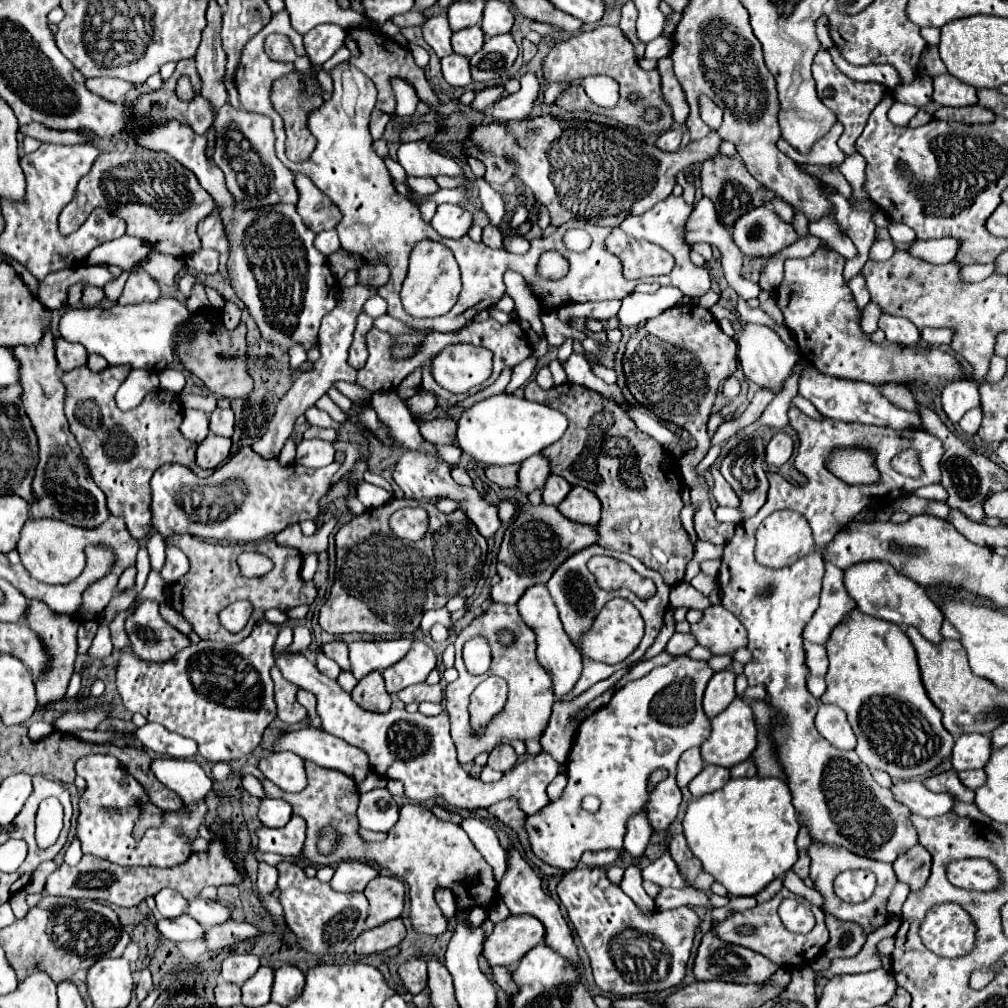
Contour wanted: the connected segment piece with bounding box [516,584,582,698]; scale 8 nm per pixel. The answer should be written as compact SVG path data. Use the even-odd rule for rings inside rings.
M536 584L536 586L530 586L520 602L516 602L518 606L518 612L520 612L520 618L534 630L536 634L536 658L538 662L544 666L544 670L550 674L552 682L554 682L554 692L556 692L556 698L562 698L566 692L572 690L572 686L578 682L580 678L580 670L582 670L582 656L580 652L576 650L576 646L570 642L568 634L564 632L562 628L562 622L558 618L558 610L548 594L548 588L544 584Z

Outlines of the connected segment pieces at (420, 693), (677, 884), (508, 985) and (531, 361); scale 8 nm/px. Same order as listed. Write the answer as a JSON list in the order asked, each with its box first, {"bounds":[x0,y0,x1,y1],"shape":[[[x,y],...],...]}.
[{"bounds":[398,682,444,704],"shape":[[[422,682],[422,684],[414,684],[414,686],[408,686],[408,688],[400,690],[398,698],[404,704],[410,704],[410,702],[442,702],[444,692],[442,692],[440,684],[428,686],[426,682]]]},{"bounds":[642,852,688,888],"shape":[[[664,852],[656,862],[648,864],[646,868],[642,868],[642,878],[650,880],[662,888],[670,886],[670,888],[688,888],[688,880],[680,874],[676,862],[672,860],[670,852]]]},{"bounds":[492,966,516,996],"shape":[[[496,966],[496,968],[492,968],[492,972],[494,972],[494,978],[496,978],[496,984],[498,984],[508,996],[516,994],[516,984],[512,982],[512,970],[510,970],[510,968],[506,968],[506,966]]]},{"bounds":[506,356,538,394],"shape":[[[530,356],[530,358],[526,358],[524,362],[520,362],[518,368],[512,370],[512,380],[510,380],[508,388],[506,388],[508,394],[516,392],[522,384],[526,384],[526,382],[532,378],[532,374],[534,374],[534,370],[536,370],[536,362],[538,362],[538,358],[536,358],[536,356]]]}]

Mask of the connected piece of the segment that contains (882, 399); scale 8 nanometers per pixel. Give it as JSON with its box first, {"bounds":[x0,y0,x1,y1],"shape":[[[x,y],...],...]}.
{"bounds":[798,368,922,430],"shape":[[[808,368],[800,376],[798,394],[802,394],[806,400],[810,400],[820,414],[824,414],[828,418],[834,418],[834,420],[860,422],[860,424],[872,424],[872,426],[888,426],[888,428],[894,428],[894,430],[922,428],[922,418],[916,412],[902,410],[902,408],[894,406],[886,396],[882,396],[882,392],[876,384],[832,378],[832,376],[826,376],[826,374],[818,372],[816,368]]]}

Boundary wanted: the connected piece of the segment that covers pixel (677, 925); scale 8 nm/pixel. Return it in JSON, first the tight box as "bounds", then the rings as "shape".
{"bounds":[556,866,700,998],"shape":[[[588,866],[566,872],[556,890],[590,956],[594,980],[602,994],[632,998],[636,994],[658,994],[682,984],[694,934],[700,926],[698,916],[688,906],[666,912],[656,910],[654,914],[644,916],[636,910],[632,898],[606,878],[604,868]]]}

